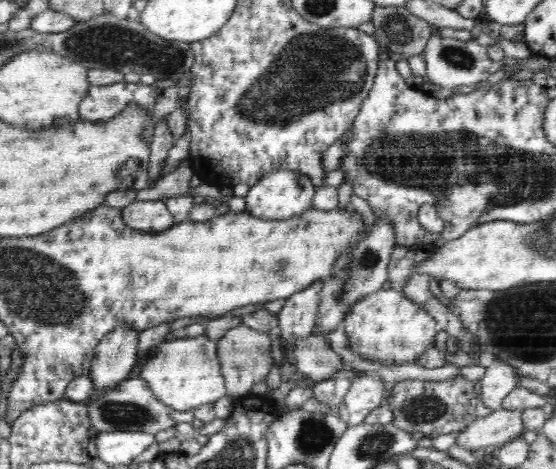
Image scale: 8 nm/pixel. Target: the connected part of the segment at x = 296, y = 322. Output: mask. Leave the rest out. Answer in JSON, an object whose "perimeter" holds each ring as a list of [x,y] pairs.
{"perimeter":[[[324,280],[312,282],[307,288],[286,298],[284,307],[277,314],[282,351],[285,355],[284,365],[279,368],[283,381],[288,381],[293,375],[297,375],[297,370],[286,358],[286,344],[293,337],[303,338],[313,334],[323,282]]]}

